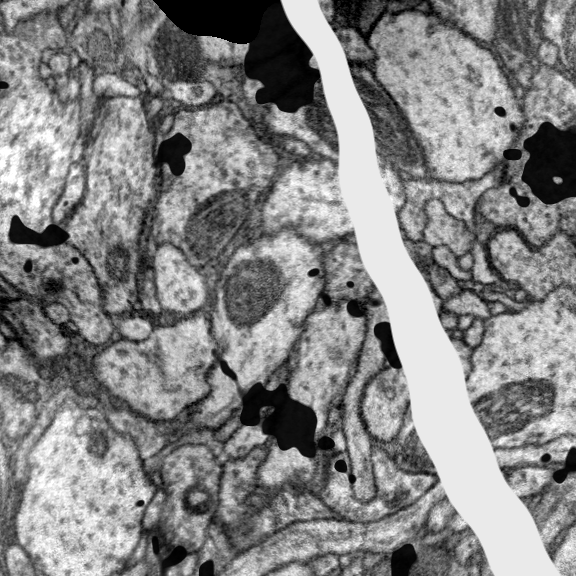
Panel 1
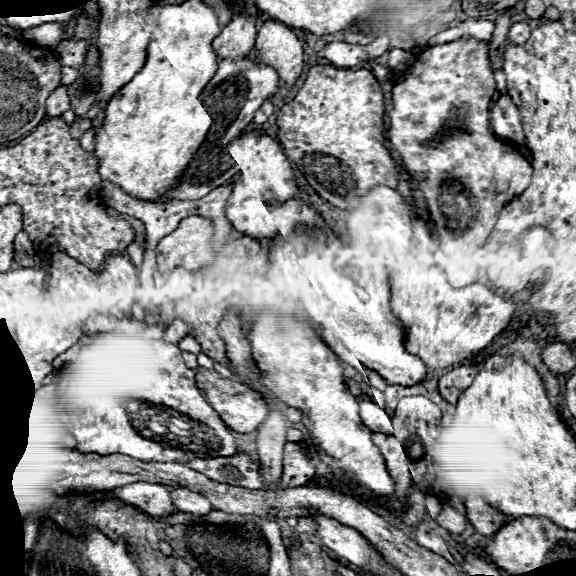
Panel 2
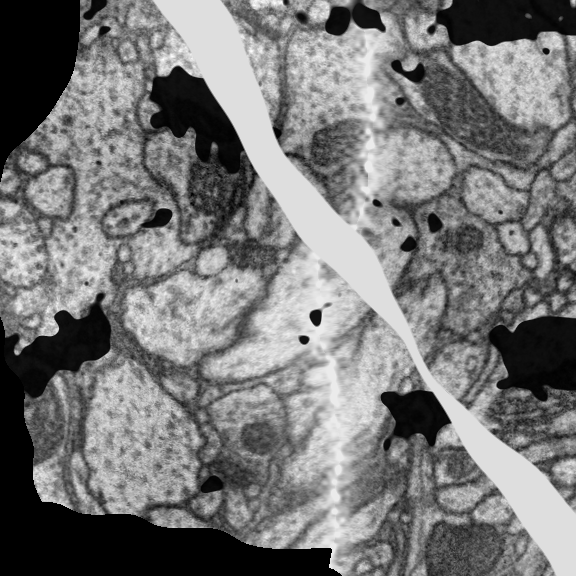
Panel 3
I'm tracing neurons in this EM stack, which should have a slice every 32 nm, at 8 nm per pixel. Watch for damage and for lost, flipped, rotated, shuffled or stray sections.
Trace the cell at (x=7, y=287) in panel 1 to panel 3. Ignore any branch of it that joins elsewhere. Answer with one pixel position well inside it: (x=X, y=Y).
(x=49, y=193)

